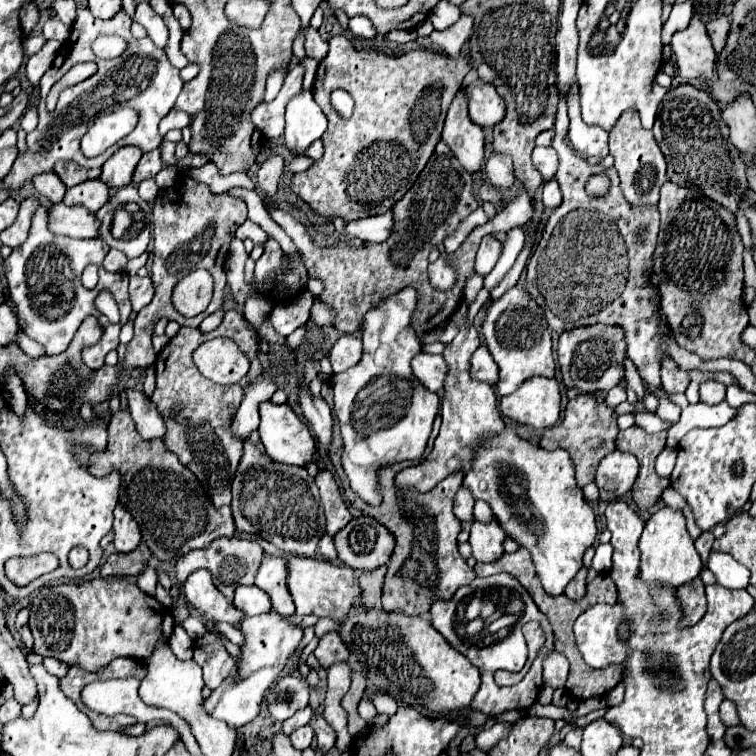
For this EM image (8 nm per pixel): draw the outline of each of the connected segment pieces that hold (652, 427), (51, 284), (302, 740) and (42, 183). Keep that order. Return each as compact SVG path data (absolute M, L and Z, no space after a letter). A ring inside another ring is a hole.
M633 412L636 415L636 425L640 425L648 433L658 433L670 427L670 423L662 421L656 413L653 412Z
M38 207L32 217L32 227L28 239L12 249L10 257L4 259L4 273L8 279L8 291L16 305L16 315L20 321L20 329L34 341L46 347L46 355L60 355L68 349L68 343L76 335L80 323L94 315L102 327L102 337L98 343L82 349L82 361L90 369L100 369L104 365L104 357L108 351L118 347L118 335L122 325L128 321L128 315L132 311L130 299L128 299L128 275L126 273L110 273L102 267L102 261L110 247L102 239L70 239L54 235L48 229L48 209ZM86 265L98 265L100 281L98 285L88 291L84 289L80 277ZM108 289L120 309L120 321L110 323L102 313L96 311L94 299L96 295Z
M304 725L304 727L296 729L296 731L290 735L290 741L292 741L292 745L294 745L298 751L304 751L304 749L312 747L312 743L314 743L314 731L312 731L312 727L310 727L310 725Z
M40 173L32 177L32 185L36 187L36 191L40 195L44 195L46 199L50 199L52 203L62 203L66 187L64 183L60 183L60 177L56 173Z

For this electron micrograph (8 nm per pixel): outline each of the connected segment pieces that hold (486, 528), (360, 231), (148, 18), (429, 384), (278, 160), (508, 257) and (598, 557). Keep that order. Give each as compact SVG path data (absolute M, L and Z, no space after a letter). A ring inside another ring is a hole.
M472 521L468 543L472 545L472 555L476 561L490 563L490 561L500 559L500 555L504 553L502 549L504 539L506 535L496 521L490 521L490 523Z
M392 211L376 215L376 217L366 217L366 219L356 219L350 221L348 225L348 233L360 237L362 241L370 241L370 243L382 243L392 235L392 227L394 227L394 217Z
M140 3L132 15L134 21L138 21L150 35L150 39L156 43L156 47L164 47L168 41L168 29L164 27L164 21L160 19L160 15L156 15L152 11L152 7L148 7L148 3Z
M418 353L412 359L412 371L416 379L430 391L442 391L444 377L446 377L446 361L444 359L432 359L434 355L428 353Z
M272 155L258 171L258 187L266 197L272 197L278 189L278 181L284 171L284 159L280 155Z
M514 227L506 233L506 239L502 241L502 253L500 253L500 259L496 263L496 267L492 269L492 273L488 277L484 277L484 287L486 289L492 289L506 273L508 269L514 265L520 249L524 245L524 231Z
M610 543L596 547L596 555L594 555L594 559L592 559L592 567L594 567L598 573L610 571L610 567L612 567L612 545L610 545Z

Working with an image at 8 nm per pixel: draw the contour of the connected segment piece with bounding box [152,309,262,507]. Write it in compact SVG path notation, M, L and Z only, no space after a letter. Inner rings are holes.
M232 309L226 311L222 325L212 333L202 333L200 329L182 327L178 335L168 341L168 345L158 353L156 359L156 391L152 395L152 401L156 403L160 415L164 415L168 427L168 435L164 435L164 445L172 449L174 455L178 455L178 459L204 483L212 503L216 507L222 507L232 499L230 483L242 455L242 439L238 439L230 429L232 417L242 399L242 391L238 385L222 387L212 383L198 371L198 367L192 361L192 353L202 343L216 337L228 337L230 341L234 341L238 349L246 353L252 361L250 377L260 375L262 365L256 353L258 333L240 311Z

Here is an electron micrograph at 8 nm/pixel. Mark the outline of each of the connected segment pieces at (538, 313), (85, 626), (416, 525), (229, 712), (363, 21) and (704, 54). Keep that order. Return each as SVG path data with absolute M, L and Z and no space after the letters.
M512 287L500 299L490 299L486 307L486 319L482 325L484 341L500 369L496 393L510 395L514 393L520 383L528 377L542 375L554 377L554 355L552 355L552 339L550 327L546 323L544 311L534 303L534 299L520 287Z
M94 579L84 583L56 583L38 589L30 601L30 621L28 627L34 635L34 653L40 657L54 657L68 665L80 663L86 671L98 671L106 667L116 657L130 657L136 661L146 661L152 655L156 643L166 643L174 629L174 619L170 611L158 603L154 597L142 593L134 583L124 579Z
M411 461L394 463L380 471L380 487L382 487L382 505L372 507L362 499L352 499L352 505L360 509L364 515L374 517L382 523L396 539L394 553L388 561L388 573L382 593L384 609L398 609L406 615L422 615L430 611L434 601L452 599L458 587L470 585L476 575L474 569L466 565L466 559L458 553L456 535L460 533L460 521L452 513L452 499L456 495L456 487L460 487L464 473L456 471L442 479L430 493L416 493L412 497L398 497L398 489L394 485L394 477L409 466Z
M278 613L246 617L242 623L242 633L244 633L246 643L242 647L242 659L238 663L236 677L226 679L204 703L204 709L212 717L222 719L236 729L246 725L248 721L252 721L258 715L260 703L264 701L268 687L272 687L272 683L278 679L280 671L292 659L292 653L296 651L300 639L302 639L302 629L290 625Z
M354 17L348 21L348 29L362 39L374 39L376 37L376 29L372 27L372 23L366 17Z
M698 15L692 17L688 29L678 31L672 37L670 47L676 57L676 69L680 79L708 81L714 75L716 53L706 33L706 27Z

